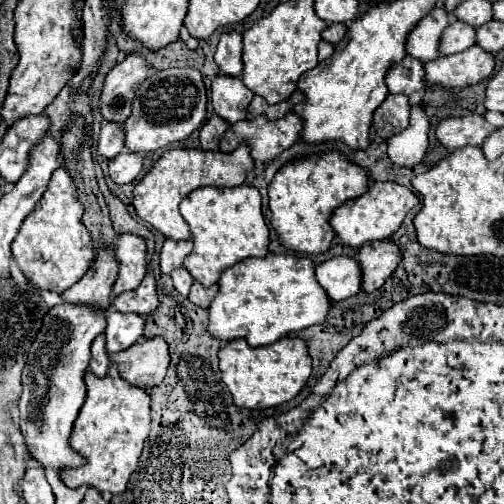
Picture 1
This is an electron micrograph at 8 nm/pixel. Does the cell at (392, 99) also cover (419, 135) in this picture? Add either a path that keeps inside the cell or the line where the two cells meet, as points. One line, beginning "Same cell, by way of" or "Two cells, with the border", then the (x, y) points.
Two cells, with the border (386, 141), (389, 138), (392, 138), (393, 136), (396, 136), (397, 134), (404, 132), (405, 128), (409, 126), (409, 122), (411, 119), (411, 106)

